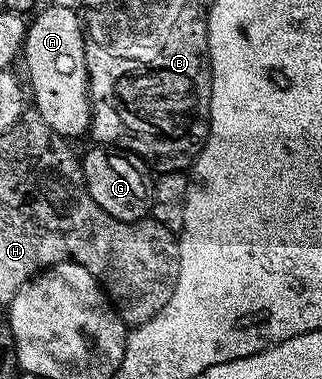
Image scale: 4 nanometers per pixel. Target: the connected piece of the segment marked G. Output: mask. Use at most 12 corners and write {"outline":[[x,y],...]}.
{"outline":[[95,145],[81,162],[105,213],[148,218],[155,195],[142,157]]}

